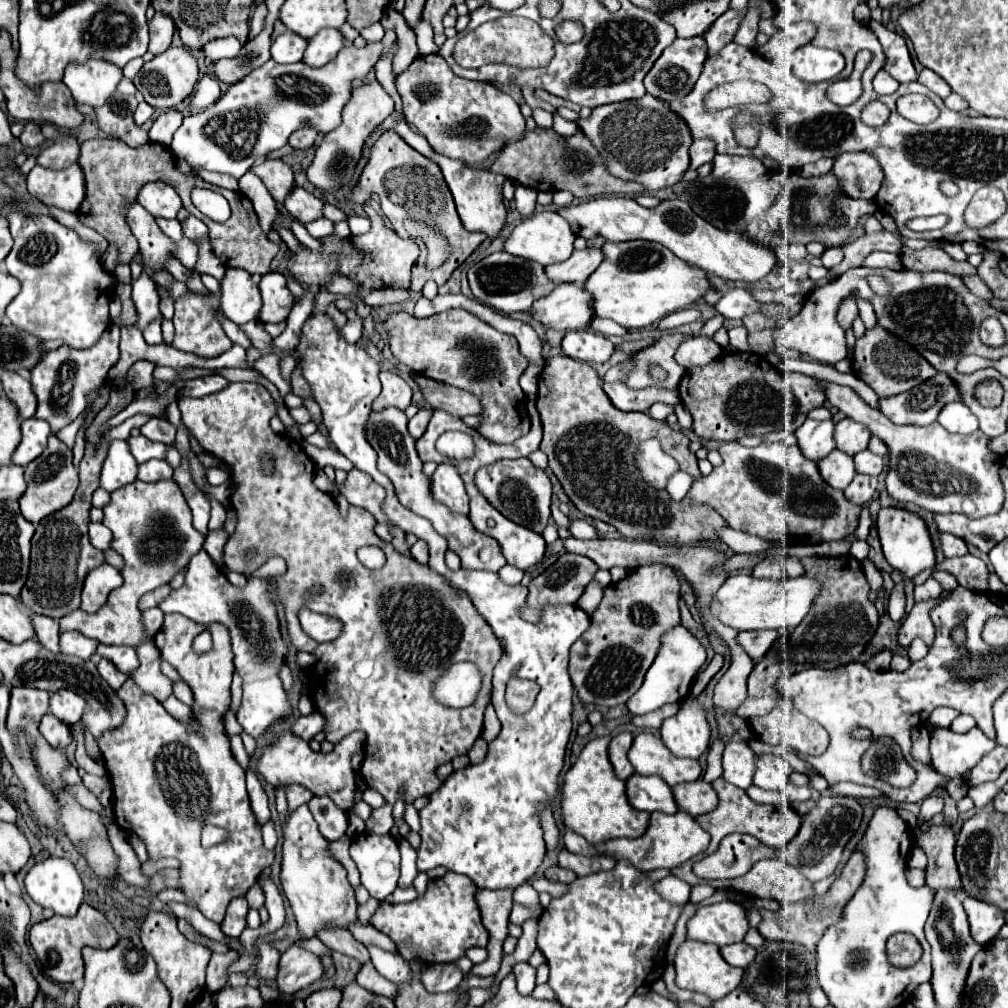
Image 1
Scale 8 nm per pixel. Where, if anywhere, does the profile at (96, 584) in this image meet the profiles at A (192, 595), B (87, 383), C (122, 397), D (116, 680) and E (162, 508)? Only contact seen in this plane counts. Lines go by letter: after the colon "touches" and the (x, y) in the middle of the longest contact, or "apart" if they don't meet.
A: apart
B: apart
C: touches (85, 579)
D: apart
E: touches (107, 598)

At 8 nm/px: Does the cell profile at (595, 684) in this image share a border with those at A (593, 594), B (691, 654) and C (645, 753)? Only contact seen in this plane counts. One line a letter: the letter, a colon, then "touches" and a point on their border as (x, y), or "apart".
A: touches (599, 602)
B: touches (651, 664)
C: apart

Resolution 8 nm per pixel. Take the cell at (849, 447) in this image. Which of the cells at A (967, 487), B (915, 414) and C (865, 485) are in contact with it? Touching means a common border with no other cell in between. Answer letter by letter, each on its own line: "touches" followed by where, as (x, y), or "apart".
A: touches (860, 423)
B: apart
C: apart

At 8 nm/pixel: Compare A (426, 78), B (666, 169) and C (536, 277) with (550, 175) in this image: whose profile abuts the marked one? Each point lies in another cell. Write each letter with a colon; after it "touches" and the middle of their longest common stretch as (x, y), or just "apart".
A: touches (512, 141)
B: touches (606, 163)
C: apart

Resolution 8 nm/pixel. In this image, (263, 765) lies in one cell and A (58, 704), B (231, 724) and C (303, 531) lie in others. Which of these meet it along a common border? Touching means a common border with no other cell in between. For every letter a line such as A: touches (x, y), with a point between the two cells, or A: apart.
A: apart
B: apart
C: touches (352, 732)

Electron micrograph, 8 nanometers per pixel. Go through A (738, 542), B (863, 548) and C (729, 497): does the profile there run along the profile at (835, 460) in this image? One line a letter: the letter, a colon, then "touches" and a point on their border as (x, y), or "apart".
A: apart
B: apart
C: touches (825, 480)

